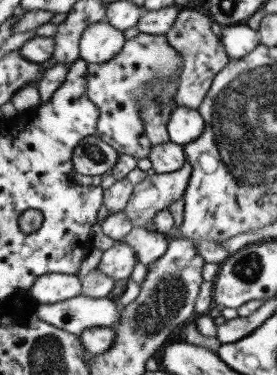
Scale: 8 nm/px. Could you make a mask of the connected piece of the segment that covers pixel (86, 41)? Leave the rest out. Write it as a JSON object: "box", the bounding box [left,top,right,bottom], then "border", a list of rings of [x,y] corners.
{"box":[79,21,125,63],"border":[[[108,21],[91,23],[79,41],[79,57],[88,63],[104,63],[112,59],[125,44],[124,34]]]}

